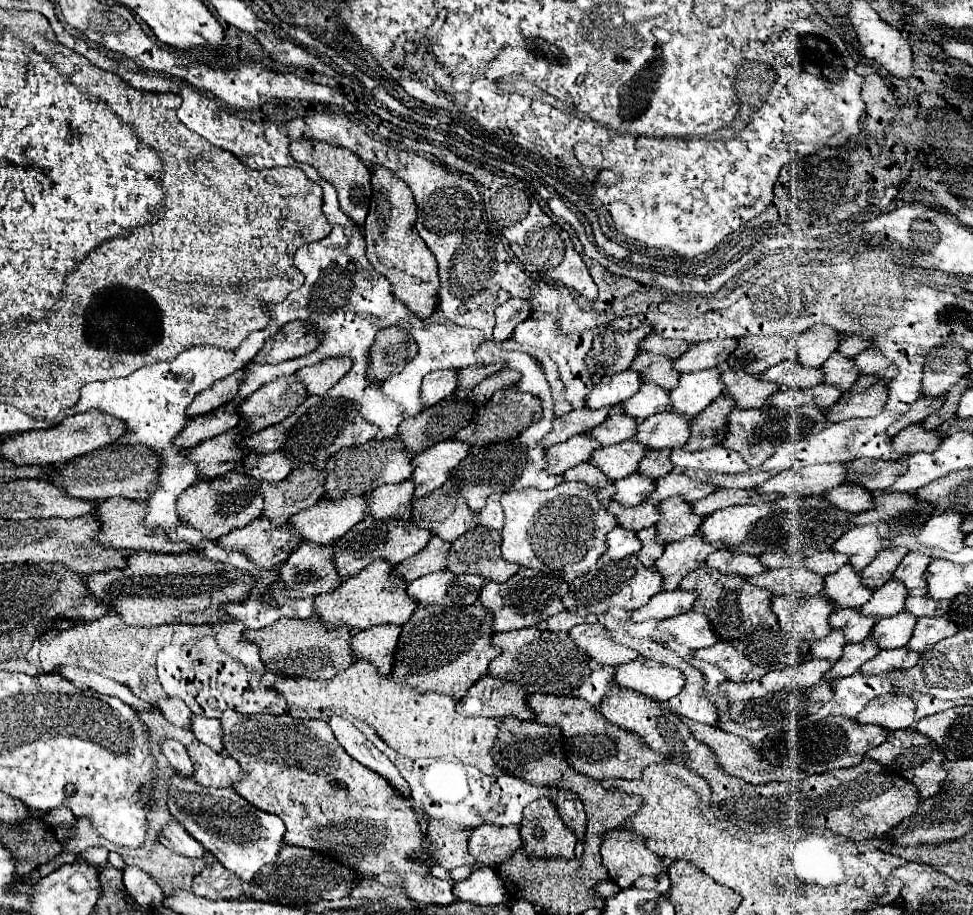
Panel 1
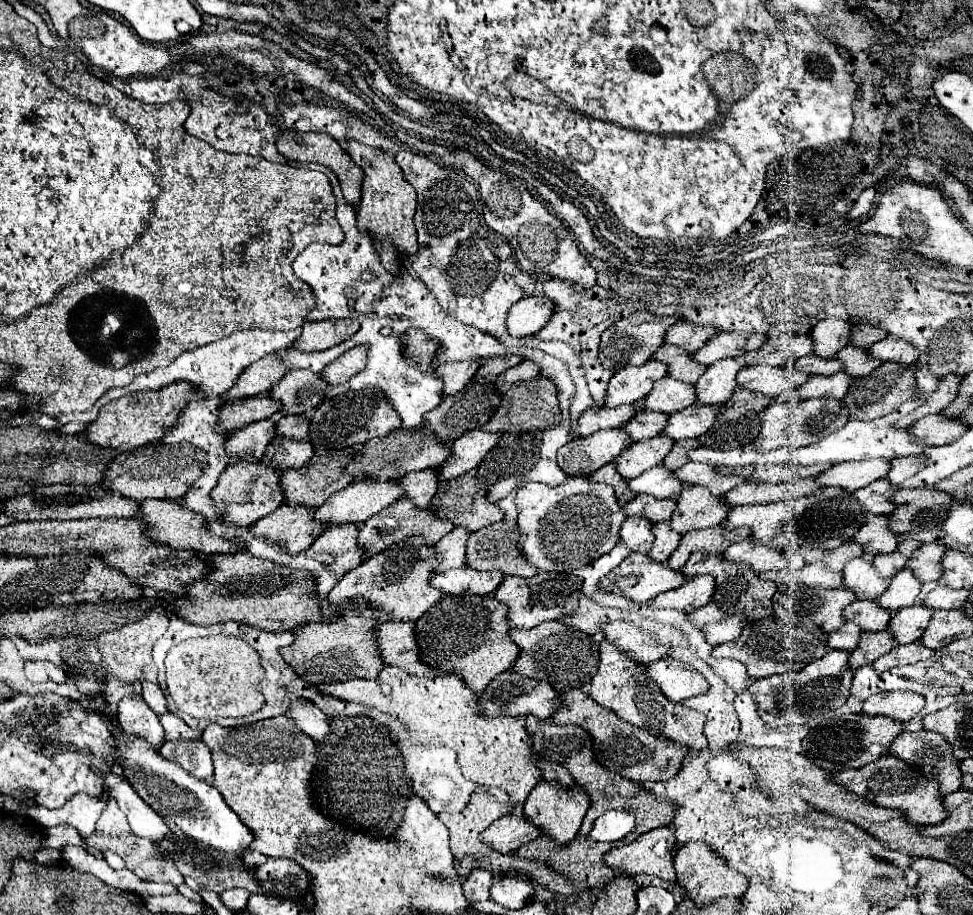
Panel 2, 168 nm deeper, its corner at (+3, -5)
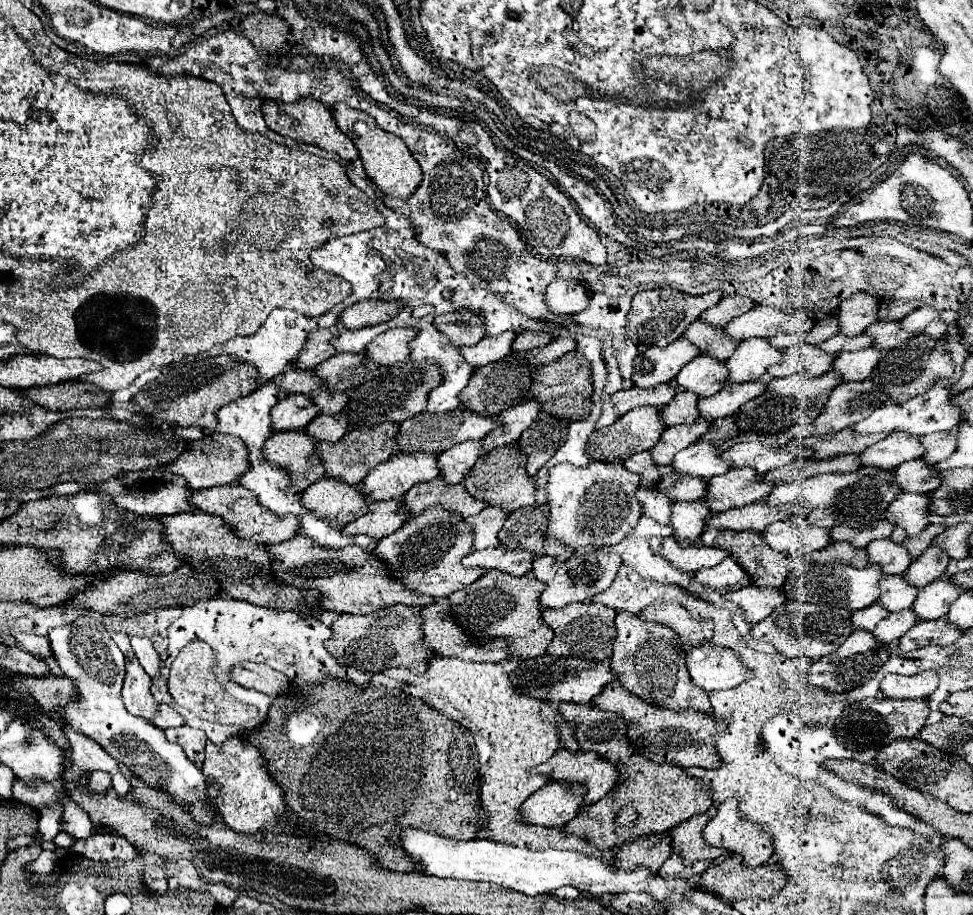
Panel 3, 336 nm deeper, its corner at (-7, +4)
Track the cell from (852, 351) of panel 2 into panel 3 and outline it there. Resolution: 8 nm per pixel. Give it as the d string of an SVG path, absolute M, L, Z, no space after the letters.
M876 322L876 324L868 326L868 330L864 330L864 334L868 334L872 338L872 348L876 348L880 352L888 352L912 336L912 334L900 330L898 322Z

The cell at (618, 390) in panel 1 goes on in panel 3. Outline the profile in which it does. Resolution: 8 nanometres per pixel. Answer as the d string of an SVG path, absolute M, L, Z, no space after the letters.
M678 338L666 348L652 346L634 358L632 382L634 386L640 388L650 388L670 382L674 374L680 372L680 366L688 364L696 356L698 348L690 344L686 338Z

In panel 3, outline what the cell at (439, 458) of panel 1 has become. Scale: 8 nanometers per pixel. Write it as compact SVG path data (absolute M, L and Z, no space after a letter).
M530 400L530 402L524 402L524 404L504 410L504 414L498 414L500 426L496 430L492 430L492 434L484 436L482 450L490 452L494 448L516 442L520 438L520 434L536 420L538 412L540 412L540 404Z

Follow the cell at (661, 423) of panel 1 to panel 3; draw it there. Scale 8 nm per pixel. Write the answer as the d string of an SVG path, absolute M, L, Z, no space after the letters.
M726 382L726 386L720 392L716 392L714 396L700 398L700 402L698 402L700 418L706 422L712 422L716 418L726 418L726 416L734 414L748 400L760 396L764 392L764 388L766 386L762 382L744 382L744 384Z

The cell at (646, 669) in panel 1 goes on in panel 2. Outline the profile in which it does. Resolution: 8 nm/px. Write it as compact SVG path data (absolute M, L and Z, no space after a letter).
M670 657L650 663L646 669L670 701L686 701L710 689L708 681L696 669L688 669L686 663Z

